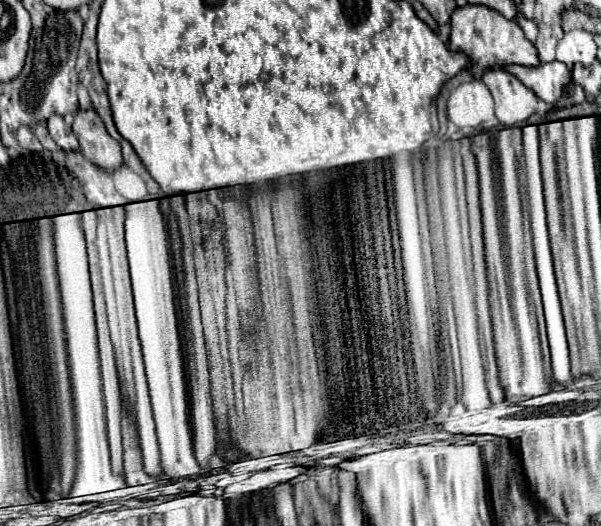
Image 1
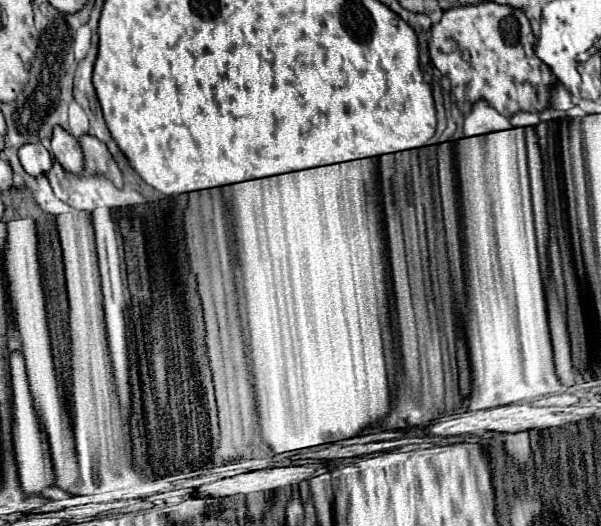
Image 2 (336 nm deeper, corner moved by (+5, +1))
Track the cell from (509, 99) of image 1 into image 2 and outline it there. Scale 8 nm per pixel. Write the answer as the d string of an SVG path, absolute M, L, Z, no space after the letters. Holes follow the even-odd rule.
M517 112L515 116L511 116L511 124L513 126L537 126L539 124L539 116L537 114L531 114L531 112Z

